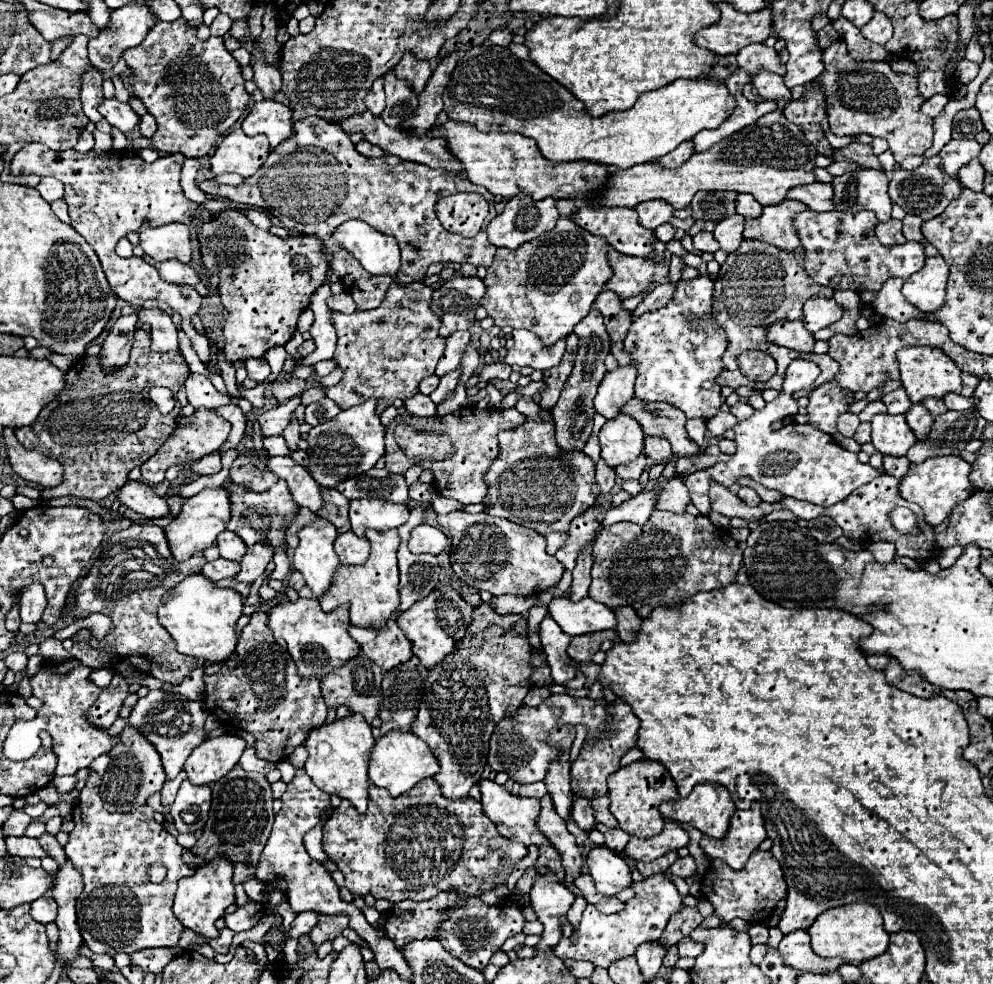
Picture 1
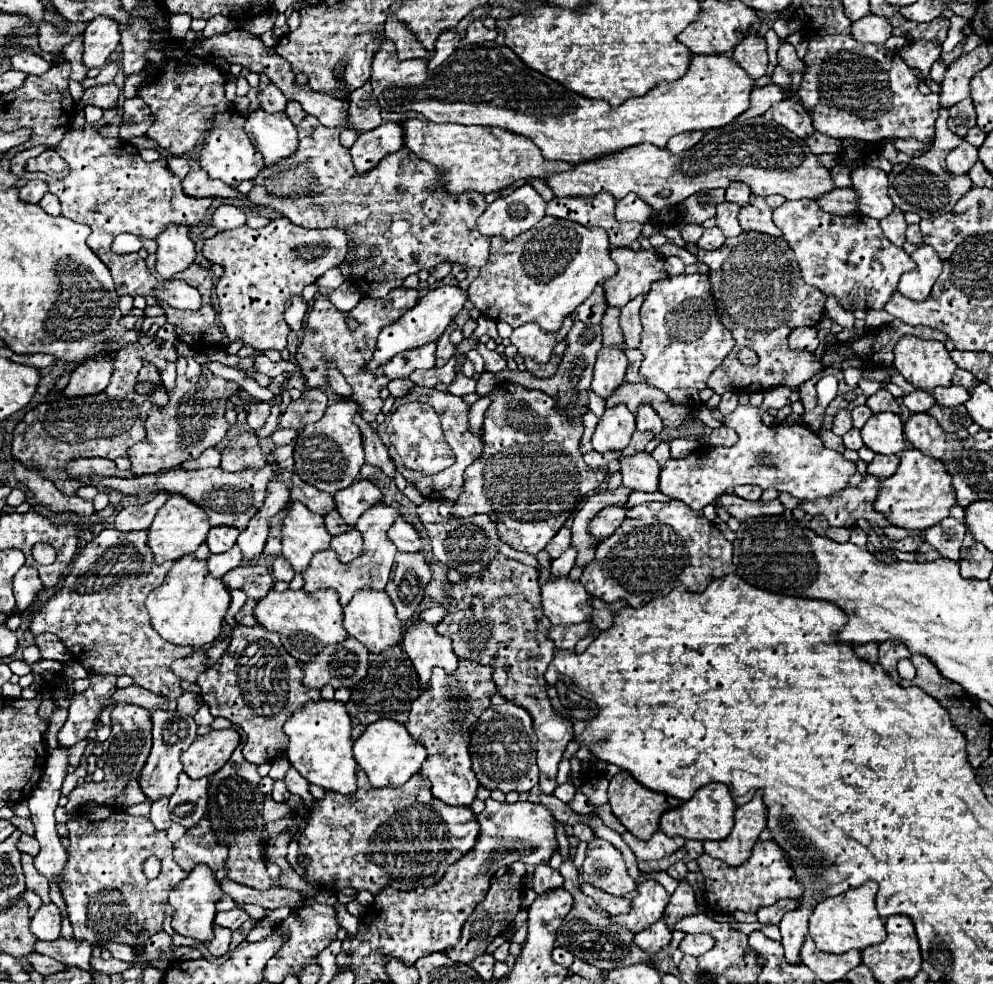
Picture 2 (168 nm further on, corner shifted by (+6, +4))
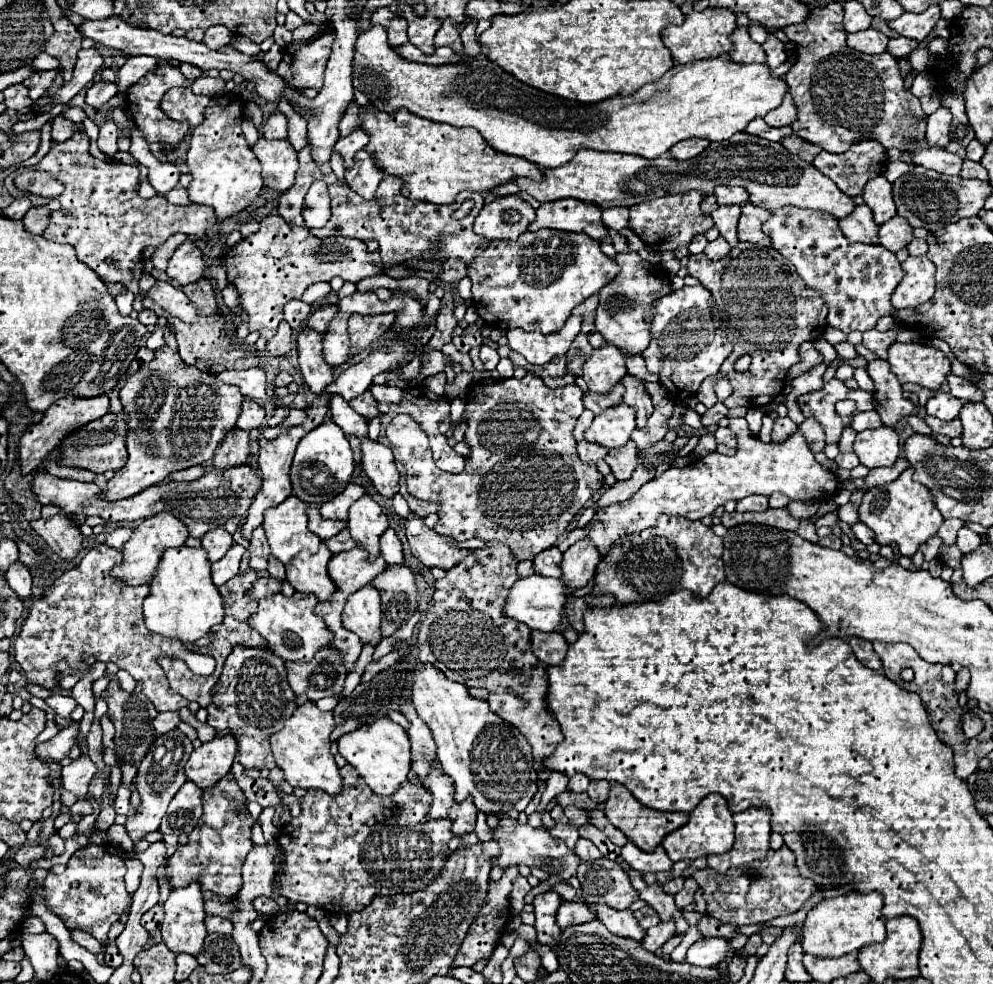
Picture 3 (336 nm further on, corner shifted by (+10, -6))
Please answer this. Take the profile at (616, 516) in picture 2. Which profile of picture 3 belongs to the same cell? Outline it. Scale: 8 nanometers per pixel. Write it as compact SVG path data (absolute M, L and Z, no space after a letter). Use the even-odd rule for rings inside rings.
M582 538L572 544L562 558L562 578L566 578L570 590L586 586L596 574L600 560L602 556L590 538Z

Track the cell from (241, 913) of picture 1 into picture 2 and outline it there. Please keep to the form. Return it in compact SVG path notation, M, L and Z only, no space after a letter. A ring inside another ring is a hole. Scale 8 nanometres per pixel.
M232 908L228 912L216 912L216 918L214 918L214 924L218 926L224 926L224 928L230 928L230 930L238 930L250 916L242 910L242 908Z

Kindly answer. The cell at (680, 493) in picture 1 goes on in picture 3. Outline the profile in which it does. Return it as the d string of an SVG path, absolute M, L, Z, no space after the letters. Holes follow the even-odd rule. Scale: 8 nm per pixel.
M630 440L626 446L622 446L618 450L610 450L604 460L612 468L612 474L616 476L616 480L628 480L630 474L638 466L638 450L636 450L636 444Z

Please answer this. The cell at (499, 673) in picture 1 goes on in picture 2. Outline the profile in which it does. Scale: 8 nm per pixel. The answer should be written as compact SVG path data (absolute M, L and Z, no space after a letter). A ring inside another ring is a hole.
M460 660L458 672L448 676L446 672L442 672L442 668L434 668L432 680L430 680L430 688L426 692L422 692L422 696L418 700L414 700L412 710L410 710L410 718L406 722L406 728L410 732L410 736L414 740L418 740L426 752L428 758L420 768L420 774L428 776L432 782L432 796L442 800L448 806L470 806L472 800L478 794L478 780L472 772L472 762L470 762L470 732L472 732L472 724L478 722L478 716L482 710L486 710L490 706L490 692L496 692L496 686L492 682L492 668L490 666L482 666L470 660Z

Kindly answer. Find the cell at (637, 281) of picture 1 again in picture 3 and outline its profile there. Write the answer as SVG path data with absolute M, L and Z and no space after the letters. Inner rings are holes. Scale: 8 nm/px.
M636 252L618 254L616 264L622 268L620 274L600 290L600 304L598 304L596 320L594 320L596 332L600 332L608 344L614 344L620 350L626 350L630 354L640 354L650 342L650 334L646 330L646 318L650 318L650 314L652 314L650 304L654 300L662 298L662 294L668 294L672 290L672 286L670 286L668 278L666 278L666 286L664 286L658 266L642 260L640 254L636 254Z

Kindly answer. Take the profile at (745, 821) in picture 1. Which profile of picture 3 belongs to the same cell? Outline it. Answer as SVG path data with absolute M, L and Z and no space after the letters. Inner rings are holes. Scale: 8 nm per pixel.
M750 806L744 812L734 814L736 842L722 856L706 856L708 868L726 874L730 868L740 868L754 860L762 860L770 840L770 812L768 808Z

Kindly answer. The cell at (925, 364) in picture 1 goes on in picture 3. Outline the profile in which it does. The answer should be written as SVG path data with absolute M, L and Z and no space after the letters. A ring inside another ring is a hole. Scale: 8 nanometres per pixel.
M894 342L888 348L888 362L900 382L924 386L932 392L940 390L950 374L948 358L926 344L900 344Z

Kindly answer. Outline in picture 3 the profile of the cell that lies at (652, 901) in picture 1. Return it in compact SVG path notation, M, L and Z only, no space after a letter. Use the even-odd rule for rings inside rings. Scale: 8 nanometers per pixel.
M644 906L644 908L636 910L636 920L638 920L638 924L640 924L644 930L648 930L648 928L652 928L652 926L656 926L656 924L660 922L658 912L654 912L650 906Z

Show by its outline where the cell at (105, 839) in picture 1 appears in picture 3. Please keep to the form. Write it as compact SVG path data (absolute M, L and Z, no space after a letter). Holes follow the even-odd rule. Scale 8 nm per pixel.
M88 844L72 854L66 870L60 876L48 874L44 880L46 906L60 916L68 930L84 930L98 942L110 944L108 932L114 922L122 918L122 912L130 908L132 896L126 892L126 852L110 852L106 846Z

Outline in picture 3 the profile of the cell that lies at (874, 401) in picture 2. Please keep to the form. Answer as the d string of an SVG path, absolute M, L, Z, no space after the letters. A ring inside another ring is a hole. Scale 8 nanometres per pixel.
M870 410L870 412L858 412L854 418L852 418L852 428L856 428L856 432L862 432L866 428L878 428L882 426L882 420L880 420L880 414Z

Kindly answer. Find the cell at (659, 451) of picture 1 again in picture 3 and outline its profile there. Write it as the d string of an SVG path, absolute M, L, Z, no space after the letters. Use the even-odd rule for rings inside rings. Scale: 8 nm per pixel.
M626 374L622 378L622 384L626 386L626 392L624 392L624 402L636 410L636 428L644 428L646 426L646 420L650 418L652 414L652 400L644 388L644 382L636 376L630 376Z

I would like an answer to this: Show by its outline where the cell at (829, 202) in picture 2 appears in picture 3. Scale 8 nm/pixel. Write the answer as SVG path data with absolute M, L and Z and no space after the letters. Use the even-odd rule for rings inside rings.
M860 204L846 218L838 220L840 230L850 242L878 244L878 226L872 220L872 210L866 204Z

